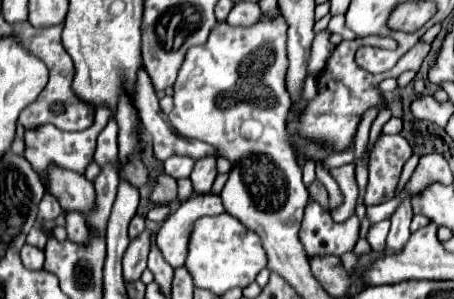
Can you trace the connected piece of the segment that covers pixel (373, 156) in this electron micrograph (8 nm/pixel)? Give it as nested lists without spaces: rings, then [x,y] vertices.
[[[380,136],[370,150],[366,206],[382,204],[394,196],[402,166],[412,156],[412,148],[404,136]]]

